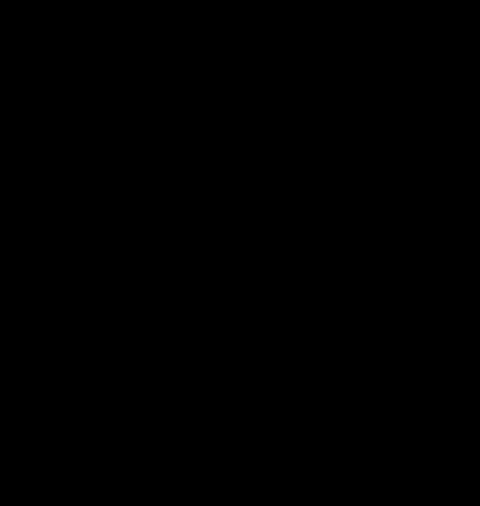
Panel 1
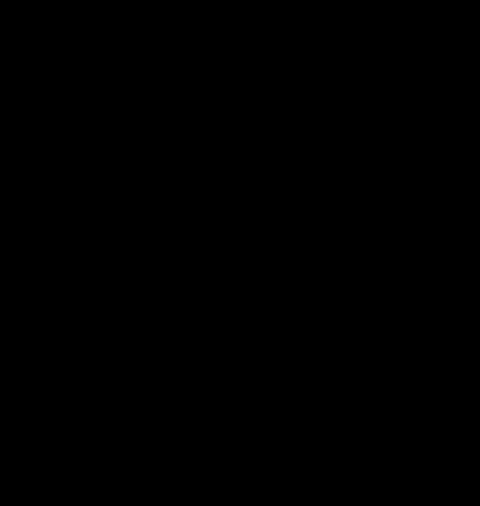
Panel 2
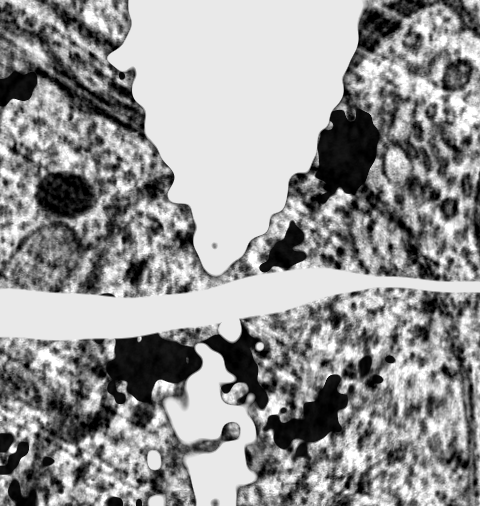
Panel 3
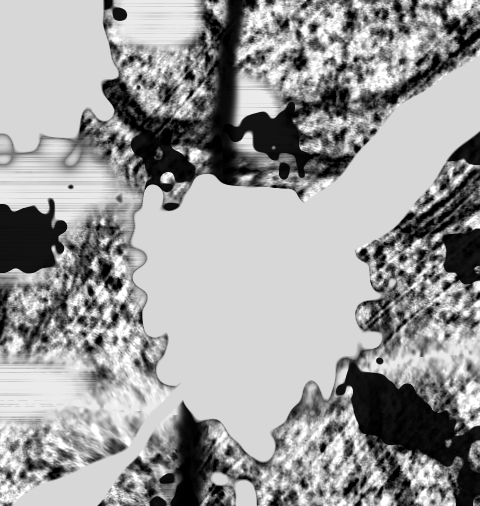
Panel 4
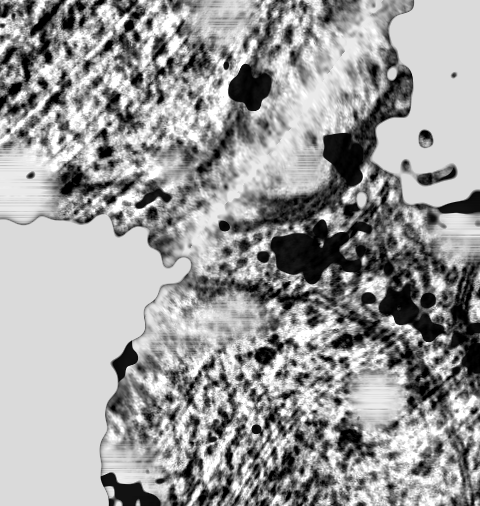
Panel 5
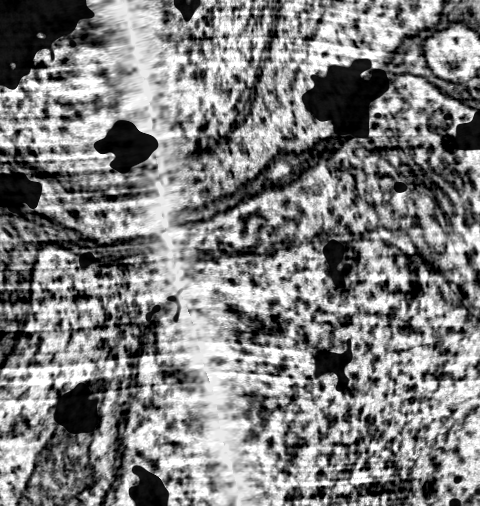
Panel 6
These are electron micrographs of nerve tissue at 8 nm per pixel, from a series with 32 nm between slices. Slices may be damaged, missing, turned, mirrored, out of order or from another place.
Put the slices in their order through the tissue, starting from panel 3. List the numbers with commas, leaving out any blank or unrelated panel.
3, 5, 4, 6

